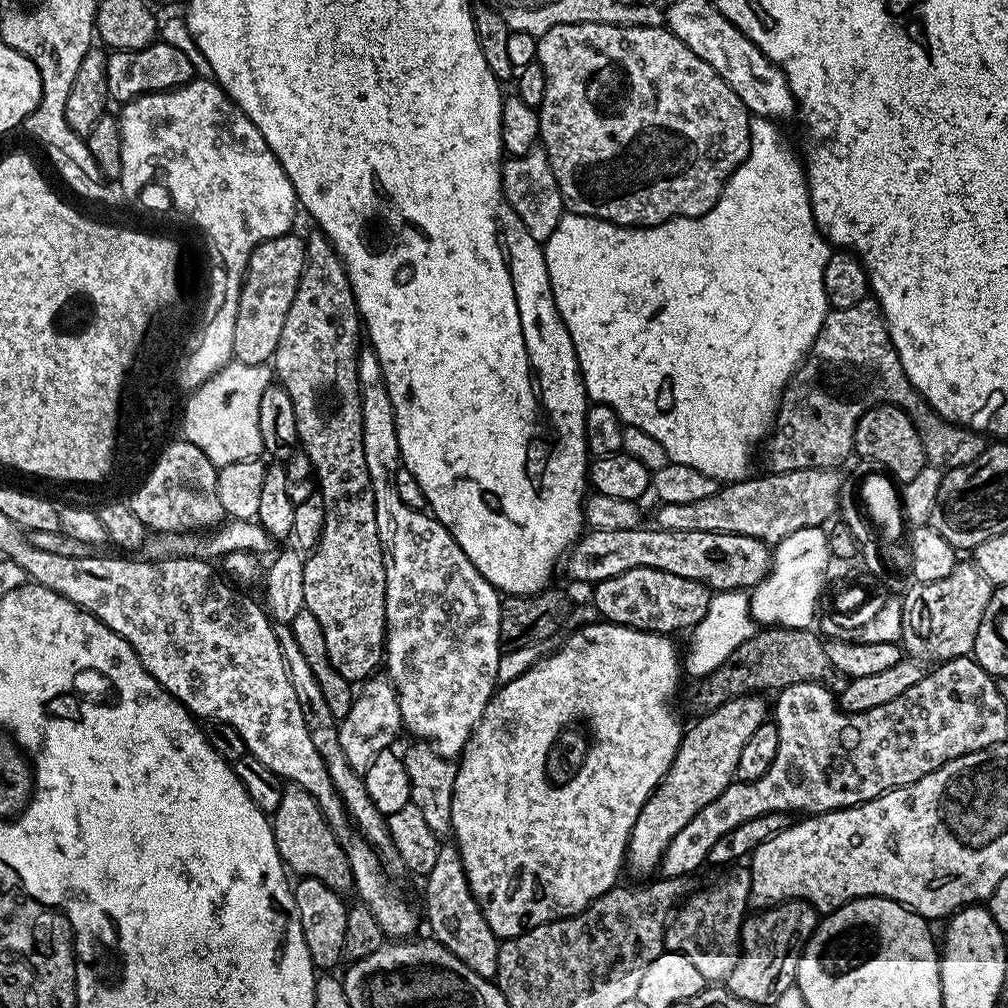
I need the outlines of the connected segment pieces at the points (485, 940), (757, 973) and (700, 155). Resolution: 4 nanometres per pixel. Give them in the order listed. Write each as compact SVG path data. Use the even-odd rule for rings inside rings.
M441 843L438 850L438 862L434 862L434 870L430 870L430 874L423 881L423 884L424 908L422 904L422 916L423 919L424 916L428 919L428 928L432 931L429 932L431 939L438 941L446 950L450 950L450 954L454 954L454 958L458 958L458 962L470 966L470 970L474 970L474 974L478 974L487 980L492 980L498 970L500 940L494 934L494 930L490 930L490 926L486 922L482 910L470 890L470 882L466 878L464 867L462 866L460 850L456 847L455 843Z
M784 900L780 904L774 904L766 908L753 911L747 917L740 931L740 957L730 970L726 987L728 991L734 993L738 998L746 1002L754 1002L757 1006L775 1006L778 998L792 985L796 983L796 967L800 961L800 956L804 953L804 947L812 937L812 931L818 923L817 909L813 908L807 900Z
M578 22L577 24L554 26L550 30L543 32L536 41L536 63L542 66L542 70L546 74L546 94L542 98L538 109L540 113L539 143L548 155L550 170L554 170L554 178L558 182L558 190L564 199L564 207L569 213L578 216L589 216L595 220L609 220L612 224L620 224L624 228L652 228L656 224L664 224L667 220L678 220L681 216L701 216L715 206L724 189L724 183L736 173L738 166L742 166L742 162L750 154L750 126L752 125L752 120L750 119L748 107L744 105L742 98L738 98L738 94L734 94L734 90L730 90L728 83L716 73L714 66L710 66L710 62L702 62L702 58L698 58L698 54L694 54L694 50L690 50L690 46L683 44L673 32L668 31L667 27L650 24L626 26L625 24L603 24L602 22Z

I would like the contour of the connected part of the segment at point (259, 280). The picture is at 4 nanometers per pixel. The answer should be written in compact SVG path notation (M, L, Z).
M296 234L270 238L262 242L250 254L244 283L240 286L240 297L234 305L234 350L235 363L246 366L268 364L278 350L278 338L282 338L282 325L290 306L294 306L294 294L298 294L298 282L306 266L305 241Z

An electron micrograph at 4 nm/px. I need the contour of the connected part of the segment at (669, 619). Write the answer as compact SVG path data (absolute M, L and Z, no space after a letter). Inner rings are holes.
M635 568L626 570L626 574L614 574L614 578L598 582L591 592L590 603L597 617L609 624L661 634L677 634L683 628L695 628L698 622L704 620L713 597L713 593L702 582L681 578L678 574L666 574L666 570L649 568Z

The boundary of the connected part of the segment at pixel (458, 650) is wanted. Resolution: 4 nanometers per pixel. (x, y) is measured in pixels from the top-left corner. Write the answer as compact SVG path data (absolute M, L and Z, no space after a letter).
M368 346L361 347L356 358L356 365L358 366L360 401L362 402L362 454L366 454L366 470L370 474L370 482L374 490L378 534L381 538L387 537L386 563L384 566L386 570L386 630L384 631L384 660L386 661L386 668L388 664L386 676L392 681L392 687L396 690L396 701L400 707L401 725L405 729L409 728L416 735L413 737L417 741L431 744L433 750L440 756L456 758L464 751L473 726L482 718L482 714L490 702L492 693L498 687L496 675L498 674L498 662L502 655L500 635L498 634L498 614L500 613L502 596L501 593L496 591L495 586L490 582L486 582L486 578L482 578L482 574L478 574L474 562L470 562L470 558L466 558L466 554L460 549L456 539L443 528L435 516L429 514L427 511L419 512L418 510L414 510L410 506L406 506L406 502L402 502L402 498L398 498L398 490L394 483L396 472L402 467L400 463L400 447L398 446L398 430L396 429L394 406L392 405L392 399L384 381L382 366L378 362L376 353Z

